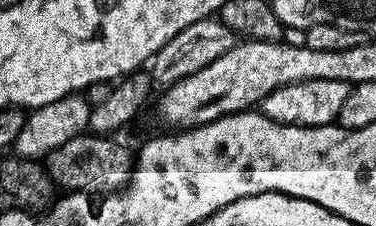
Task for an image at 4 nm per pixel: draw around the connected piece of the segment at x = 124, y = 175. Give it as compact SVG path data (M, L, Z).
M85 134L70 138L46 158L48 177L57 189L68 192L86 192L89 194L111 194L128 187L134 167L133 153L128 153L116 138Z

